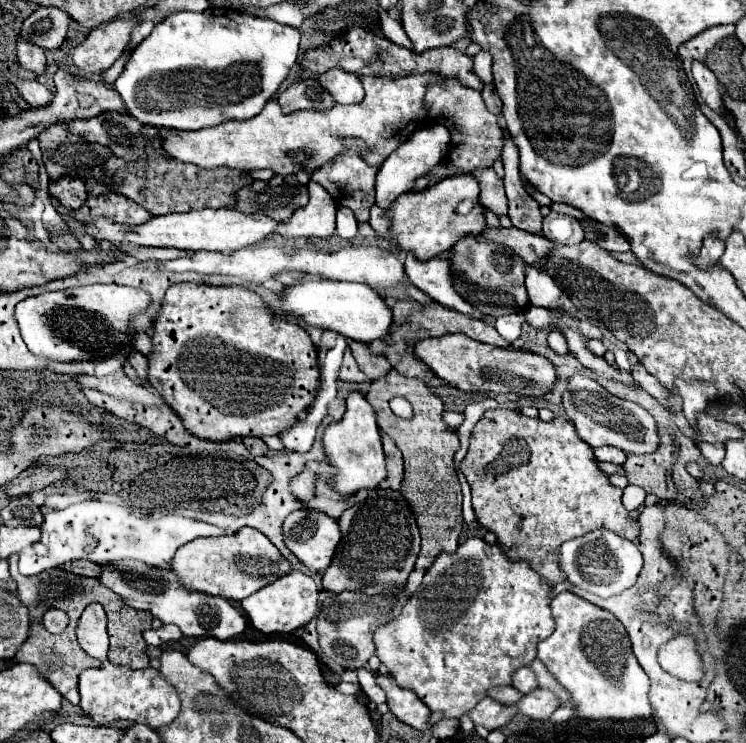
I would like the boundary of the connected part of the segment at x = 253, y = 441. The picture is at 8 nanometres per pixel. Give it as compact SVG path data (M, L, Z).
M245 437L243 441L245 441L245 447L249 449L251 455L265 455L265 453L269 453L269 447L259 437Z

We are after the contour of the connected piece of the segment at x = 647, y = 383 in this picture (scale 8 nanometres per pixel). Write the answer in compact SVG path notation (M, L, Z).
M637 363L635 367L631 367L631 373L633 373L633 379L635 379L649 395L653 395L653 397L655 397L659 403L663 403L665 407L669 407L669 403L667 403L667 399L669 399L667 389L663 389L661 383L659 383L641 363Z

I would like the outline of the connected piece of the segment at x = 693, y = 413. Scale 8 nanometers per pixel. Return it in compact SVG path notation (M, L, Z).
M677 379L675 385L677 385L679 395L683 397L683 413L689 419L689 423L695 425L697 413L703 411L705 407L709 407L715 401L717 389L715 389L715 385L707 385L707 383L701 383L701 381L687 383L687 381L681 381L681 379Z

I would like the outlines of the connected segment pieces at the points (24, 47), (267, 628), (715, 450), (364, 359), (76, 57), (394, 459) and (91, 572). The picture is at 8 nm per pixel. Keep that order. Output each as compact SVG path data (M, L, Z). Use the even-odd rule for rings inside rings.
M23 39L17 43L17 61L23 69L33 71L35 75L43 75L47 61L45 61L45 51L41 47L35 47Z
M293 571L289 575L283 575L275 583L259 589L257 593L249 595L247 599L243 599L241 609L249 617L251 625L265 635L291 633L299 627L305 627L317 615L317 595L319 589L315 581L309 575L303 575L301 571ZM311 601L315 601L315 605L311 605Z
M697 443L699 451L703 453L703 457L713 463L713 465L719 465L723 461L723 455L725 455L725 445L711 445L711 443Z
M349 341L349 349L353 351L353 357L359 363L359 369L373 381L379 379L381 375L385 375L391 369L391 363L383 357L383 355L375 355L371 353L367 343L357 343L357 341Z
M137 17L115 19L93 29L87 39L73 49L73 63L91 75L97 75L109 69L129 43L131 29L137 25Z
M383 435L383 449L385 449L385 455L387 455L387 483L393 491L399 491L401 483L403 483L401 451L397 449L397 445L387 435Z
M87 560L67 562L61 566L58 566L58 568L62 568L65 571L84 577L97 577L97 575L101 572L100 565Z

